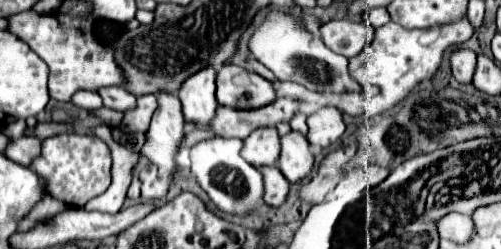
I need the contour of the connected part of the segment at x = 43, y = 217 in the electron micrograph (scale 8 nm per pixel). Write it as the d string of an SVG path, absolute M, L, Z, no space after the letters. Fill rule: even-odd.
M45 193L43 201L37 203L37 207L35 207L35 209L21 221L21 225L19 225L17 231L27 231L29 227L33 227L33 225L37 225L37 223L41 223L41 221L47 221L47 219L55 217L57 213L61 213L61 211L65 211L65 209L67 209L65 203L53 199L51 195Z

